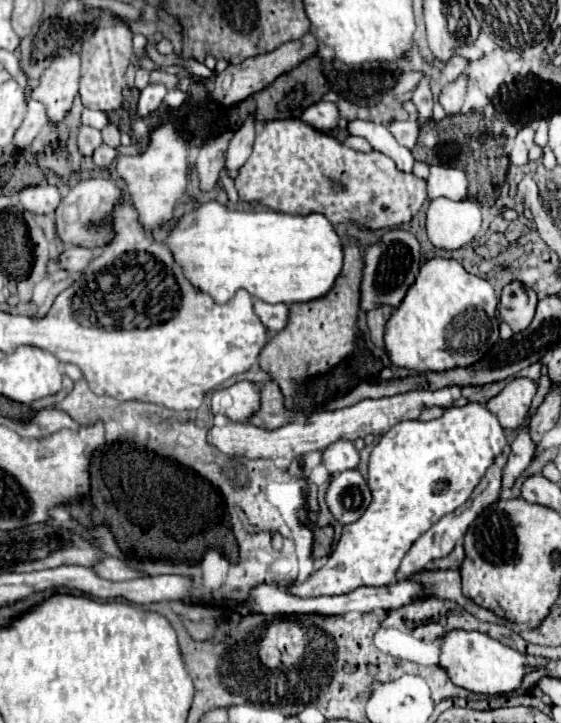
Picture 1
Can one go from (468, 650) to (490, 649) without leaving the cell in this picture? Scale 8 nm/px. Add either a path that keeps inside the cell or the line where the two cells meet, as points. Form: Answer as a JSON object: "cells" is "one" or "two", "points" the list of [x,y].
{"cells":"one","points":[[474,654]]}

